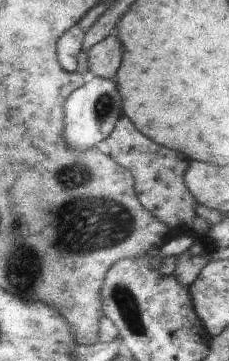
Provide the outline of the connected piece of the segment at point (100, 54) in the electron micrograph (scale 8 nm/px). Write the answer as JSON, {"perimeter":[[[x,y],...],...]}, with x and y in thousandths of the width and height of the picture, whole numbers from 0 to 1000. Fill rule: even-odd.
{"perimeter":[[[476,94],[459,111],[415,122],[389,139],[380,183],[406,211],[450,211],[450,216],[502,216],[511,188],[528,177],[537,133],[511,105],[511,94]]]}

